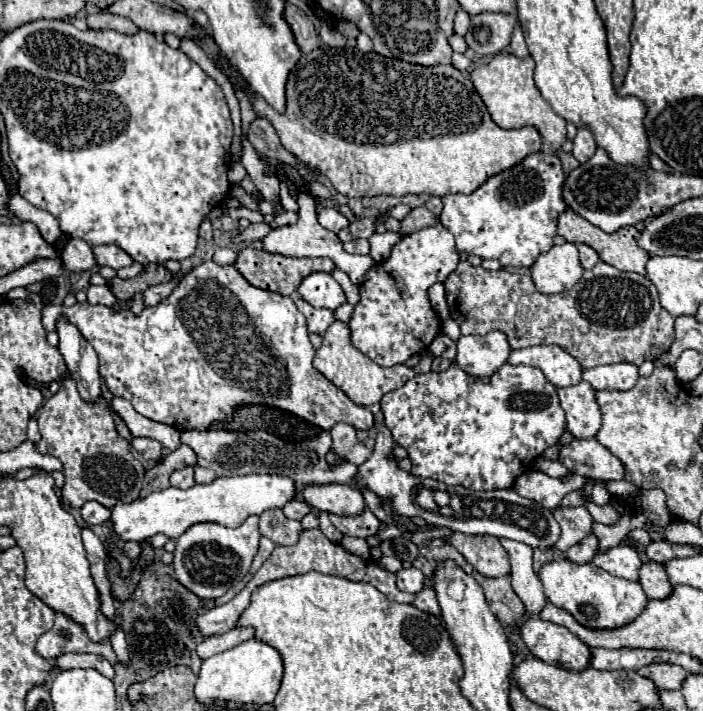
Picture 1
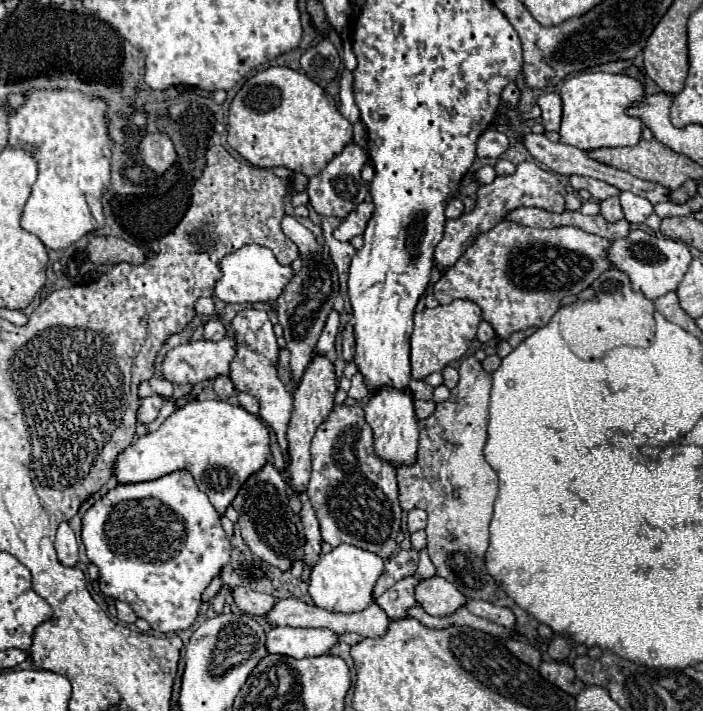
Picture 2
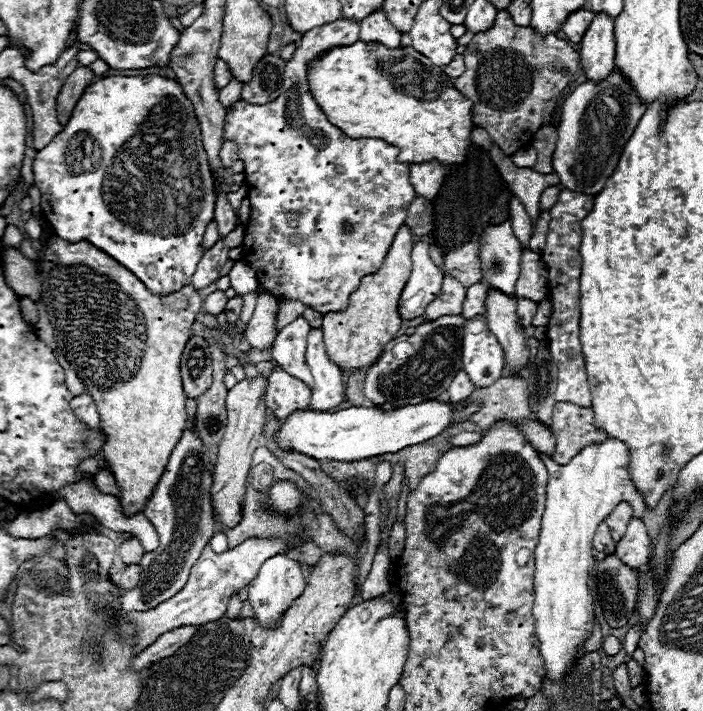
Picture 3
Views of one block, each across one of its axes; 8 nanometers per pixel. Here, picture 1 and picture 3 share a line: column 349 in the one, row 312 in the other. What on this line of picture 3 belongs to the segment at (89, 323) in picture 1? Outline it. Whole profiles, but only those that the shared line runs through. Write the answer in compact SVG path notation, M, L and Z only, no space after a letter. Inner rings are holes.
M416 242L412 248L412 272L398 300L398 314L402 320L412 320L424 314L426 306L438 296L442 288L442 272L432 262L426 242Z

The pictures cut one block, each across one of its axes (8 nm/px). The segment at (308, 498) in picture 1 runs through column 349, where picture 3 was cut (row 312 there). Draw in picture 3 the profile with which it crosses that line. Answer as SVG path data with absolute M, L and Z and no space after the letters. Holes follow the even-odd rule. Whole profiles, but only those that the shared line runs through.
M490 288L486 298L486 320L488 328L498 338L504 350L506 366L512 370L512 374L518 374L528 360L528 330L518 320L516 300L496 288Z

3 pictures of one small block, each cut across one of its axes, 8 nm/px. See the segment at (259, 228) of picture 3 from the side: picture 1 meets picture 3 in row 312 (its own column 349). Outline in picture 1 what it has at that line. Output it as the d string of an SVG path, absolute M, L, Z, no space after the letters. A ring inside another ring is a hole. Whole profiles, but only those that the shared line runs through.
M436 224L432 228L422 228L414 234L404 236L392 248L390 258L376 264L368 272L366 282L360 286L360 302L356 304L354 316L348 322L348 326L352 330L352 344L380 366L404 364L418 350L426 350L440 332L440 320L438 320L436 312L432 310L426 290L436 282L444 282L446 276L452 270L456 270L458 260L460 260L460 256L458 256L456 244L454 244L454 236L442 224Z

